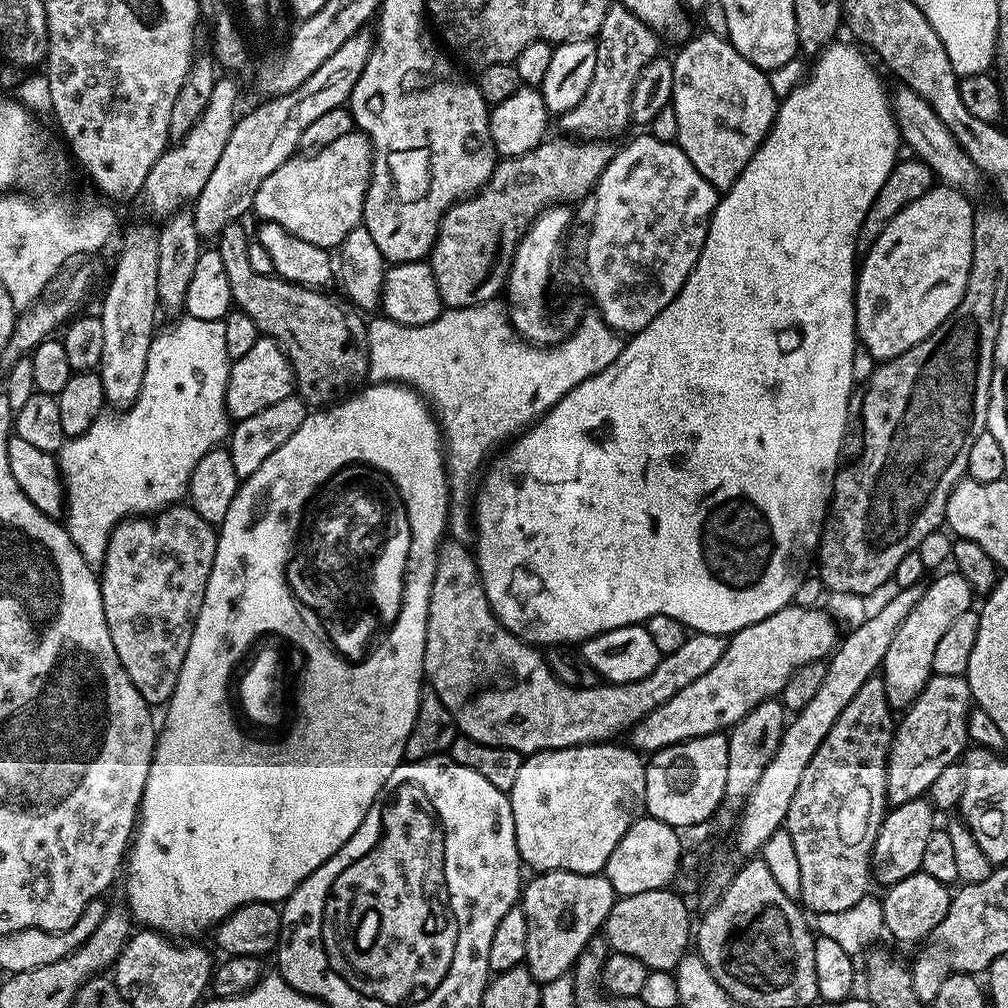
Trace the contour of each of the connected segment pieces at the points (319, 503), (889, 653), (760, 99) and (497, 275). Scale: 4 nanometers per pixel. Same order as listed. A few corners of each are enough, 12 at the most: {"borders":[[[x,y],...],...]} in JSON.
{"borders":[[[341,468],[286,569],[359,659],[400,611],[411,533],[392,479]],[[949,570],[924,588],[882,665],[886,698],[907,709],[934,673],[938,641],[973,611]],[[723,35],[671,61],[675,143],[717,190],[772,131],[769,73]],[[545,139],[497,159],[444,213],[445,309],[496,300],[547,208],[587,196],[612,142]]]}

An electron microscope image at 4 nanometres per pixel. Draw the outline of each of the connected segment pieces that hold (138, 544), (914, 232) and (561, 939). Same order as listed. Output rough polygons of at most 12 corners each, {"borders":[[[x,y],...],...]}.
{"borders":[[[187,503],[120,521],[98,579],[150,706],[174,694],[217,529]],[[934,186],[863,253],[856,334],[877,362],[962,302],[973,201]],[[604,875],[523,885],[524,964],[567,976],[617,900]]]}

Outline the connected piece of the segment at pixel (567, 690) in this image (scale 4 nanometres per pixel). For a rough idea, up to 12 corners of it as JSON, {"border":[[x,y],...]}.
{"border":[[441,544],[424,674],[463,735],[521,754],[608,742],[702,678],[689,635],[646,678],[571,688]]}

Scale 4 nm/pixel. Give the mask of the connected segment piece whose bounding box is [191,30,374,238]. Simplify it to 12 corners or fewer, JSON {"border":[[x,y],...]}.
{"border":[[354,33],[292,93],[237,119],[191,209],[201,237],[249,215],[306,126],[349,103],[373,43]]}

